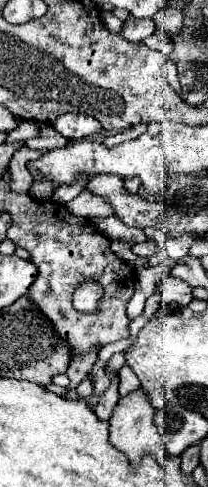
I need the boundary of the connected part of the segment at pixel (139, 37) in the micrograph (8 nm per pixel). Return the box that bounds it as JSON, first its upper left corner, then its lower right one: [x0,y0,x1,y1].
[121,17,157,43]

